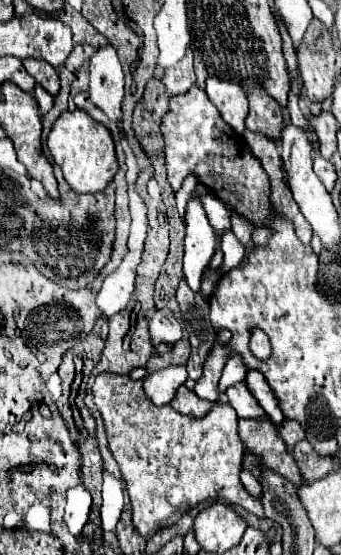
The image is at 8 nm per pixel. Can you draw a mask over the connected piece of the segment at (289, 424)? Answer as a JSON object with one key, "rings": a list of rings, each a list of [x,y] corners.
{"rings":[[[283,420],[283,423],[277,428],[277,432],[289,448],[293,448],[297,442],[301,442],[305,438],[303,428],[295,420]]]}

